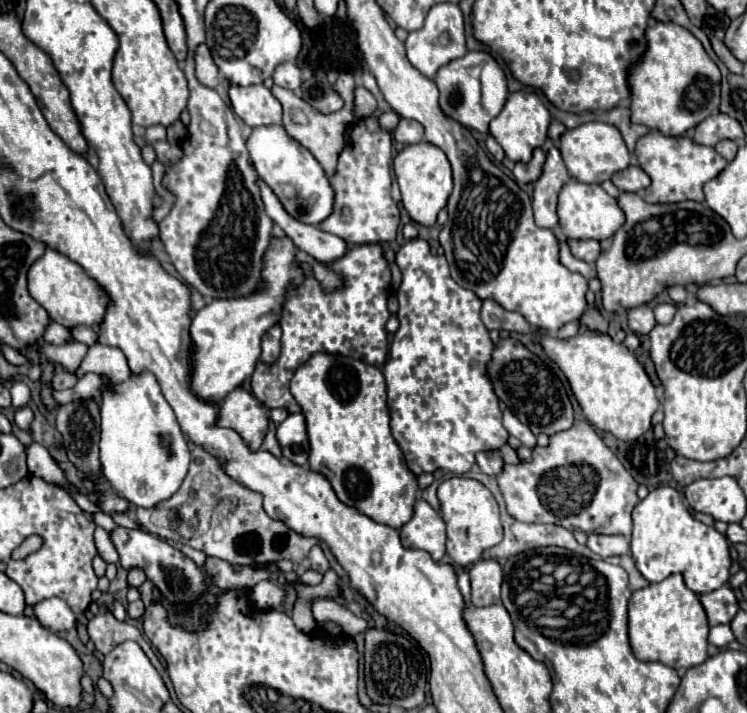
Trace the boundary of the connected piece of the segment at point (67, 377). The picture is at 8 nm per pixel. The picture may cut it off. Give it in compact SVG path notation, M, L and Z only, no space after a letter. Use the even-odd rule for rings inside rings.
M59 366L59 372L55 372L53 388L55 388L55 390L67 390L67 388L73 388L75 384L77 384L75 374L69 374L69 372L65 372L65 370Z

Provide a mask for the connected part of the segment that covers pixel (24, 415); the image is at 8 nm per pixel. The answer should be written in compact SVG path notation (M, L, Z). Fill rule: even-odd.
M28 406L18 409L14 416L15 424L25 431L30 429L33 419L34 414Z

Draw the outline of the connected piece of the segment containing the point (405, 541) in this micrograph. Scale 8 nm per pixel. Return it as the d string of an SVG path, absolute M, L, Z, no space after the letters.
M423 498L415 502L411 520L401 528L401 544L429 552L435 560L445 554L445 522Z

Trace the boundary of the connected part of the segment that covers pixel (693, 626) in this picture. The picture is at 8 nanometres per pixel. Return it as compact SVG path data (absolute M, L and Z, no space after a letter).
M671 574L663 582L637 590L629 600L629 642L637 660L661 662L671 668L691 668L709 658L709 622L699 596L691 592L683 576Z

